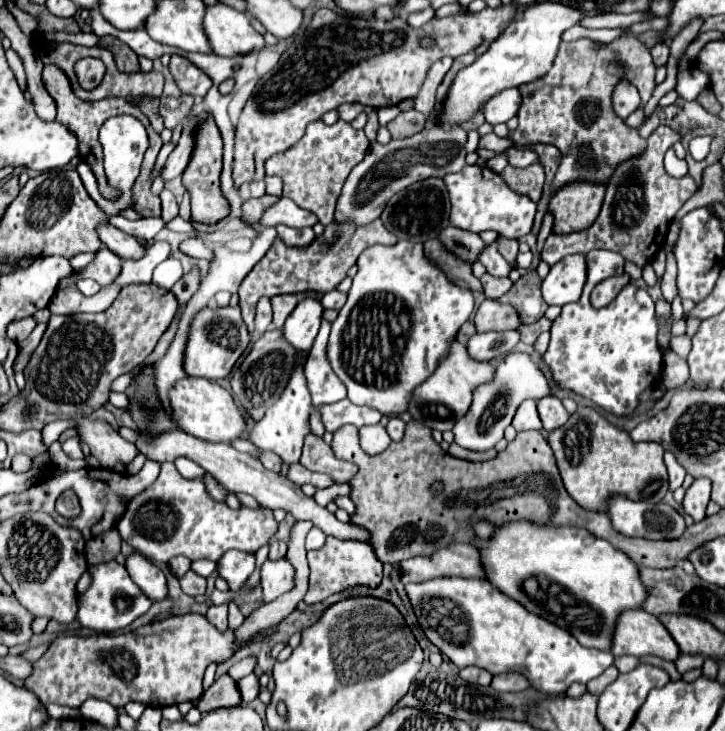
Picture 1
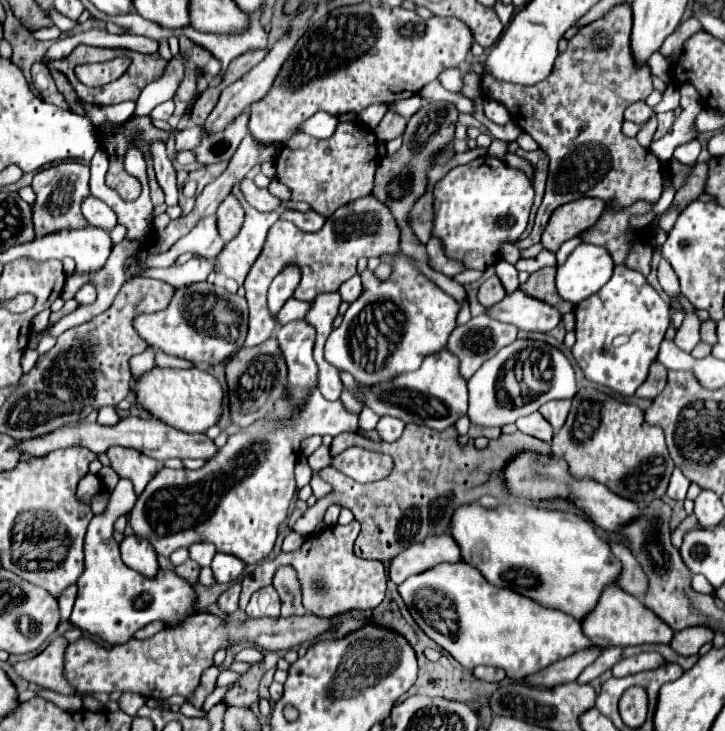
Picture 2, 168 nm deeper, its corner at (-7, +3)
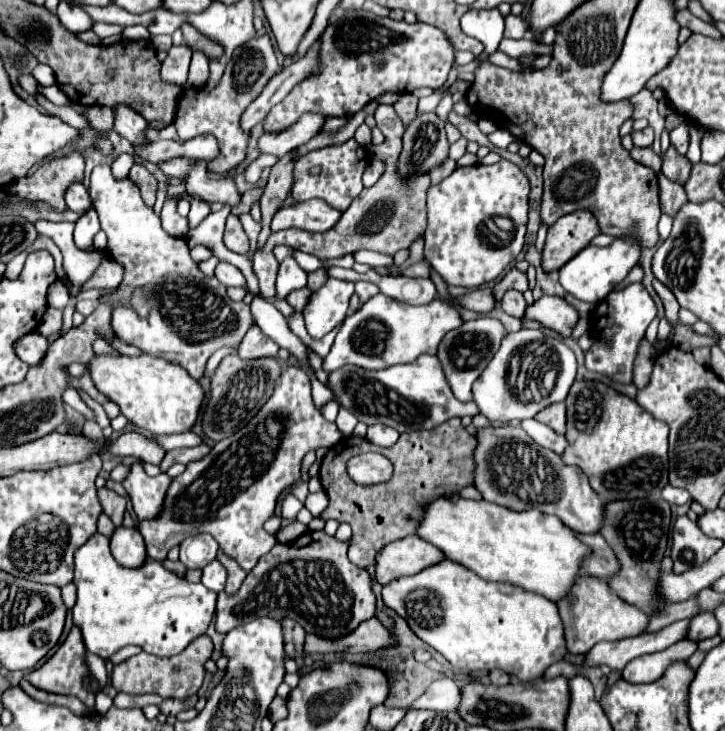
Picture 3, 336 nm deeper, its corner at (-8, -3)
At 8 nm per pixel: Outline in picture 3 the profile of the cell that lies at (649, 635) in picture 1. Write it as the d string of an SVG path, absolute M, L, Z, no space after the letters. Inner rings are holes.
M580 575L568 601L572 605L572 629L570 633L566 633L566 645L572 655L584 655L600 641L620 641L628 637L638 637L646 633L646 627L650 623L650 617L644 611L636 609L634 605L628 605L610 589L606 581L600 581L596 577Z

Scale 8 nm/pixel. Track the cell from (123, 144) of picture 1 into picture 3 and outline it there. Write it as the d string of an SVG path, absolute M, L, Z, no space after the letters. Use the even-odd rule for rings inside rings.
M98 165L90 175L88 191L100 217L102 231L108 235L106 251L114 261L124 265L124 281L118 291L104 297L104 301L120 303L112 313L116 335L124 343L176 363L194 379L200 379L208 357L216 349L240 345L252 325L250 305L232 301L220 281L200 275L184 239L170 237L162 229L160 217L142 201L140 189L130 177L116 179L110 165Z

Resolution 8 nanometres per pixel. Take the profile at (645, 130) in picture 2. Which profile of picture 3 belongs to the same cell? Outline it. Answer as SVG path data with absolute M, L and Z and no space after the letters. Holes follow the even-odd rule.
M634 147L634 149L630 151L630 155L632 155L636 161L640 161L642 165L648 165L650 169L654 169L656 173L660 171L662 159L660 159L650 147Z

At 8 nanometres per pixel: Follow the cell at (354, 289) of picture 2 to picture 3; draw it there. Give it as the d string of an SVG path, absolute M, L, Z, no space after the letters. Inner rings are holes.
M358 281L356 283L356 295L360 297L360 301L368 301L376 293L378 293L378 287L374 283L366 283L366 281Z

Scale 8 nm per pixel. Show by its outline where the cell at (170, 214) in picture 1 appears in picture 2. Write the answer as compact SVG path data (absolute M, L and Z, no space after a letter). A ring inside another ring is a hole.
M153 141L149 143L149 151L153 157L153 167L155 167L155 175L157 181L161 185L161 189L165 191L165 203L167 205L177 205L177 177L175 177L175 169L173 163L167 157L165 151L165 143L163 141Z

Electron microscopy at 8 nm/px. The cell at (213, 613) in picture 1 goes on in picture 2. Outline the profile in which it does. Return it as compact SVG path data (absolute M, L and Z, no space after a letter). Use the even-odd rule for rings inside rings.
M235 581L227 591L221 593L219 597L219 607L225 611L225 613L231 613L237 609L237 601L239 601L239 591L241 591L241 583Z

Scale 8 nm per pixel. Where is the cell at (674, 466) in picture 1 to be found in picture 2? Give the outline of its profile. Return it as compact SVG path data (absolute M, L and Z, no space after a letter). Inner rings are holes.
M675 468L673 475L671 475L671 481L669 481L669 487L667 487L667 497L685 499L687 489L689 489L689 479L683 477L683 473L679 471L679 468Z

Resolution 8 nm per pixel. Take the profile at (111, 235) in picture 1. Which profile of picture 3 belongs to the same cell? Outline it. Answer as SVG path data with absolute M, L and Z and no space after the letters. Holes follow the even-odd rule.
M72 185L72 189L68 189L66 193L66 205L74 213L82 215L92 209L92 197L84 185Z

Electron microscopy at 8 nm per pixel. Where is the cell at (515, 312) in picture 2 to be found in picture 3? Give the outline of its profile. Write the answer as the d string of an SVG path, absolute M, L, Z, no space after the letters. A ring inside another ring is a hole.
M542 295L538 301L526 307L522 321L538 321L562 337L570 337L572 327L578 321L578 313L562 297Z

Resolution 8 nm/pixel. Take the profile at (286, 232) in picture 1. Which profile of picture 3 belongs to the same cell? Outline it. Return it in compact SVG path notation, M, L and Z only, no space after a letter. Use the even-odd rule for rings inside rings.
M312 199L306 203L296 203L292 207L282 207L272 219L272 231L298 227L306 231L328 231L340 219L340 211L332 209L328 203L320 199Z

